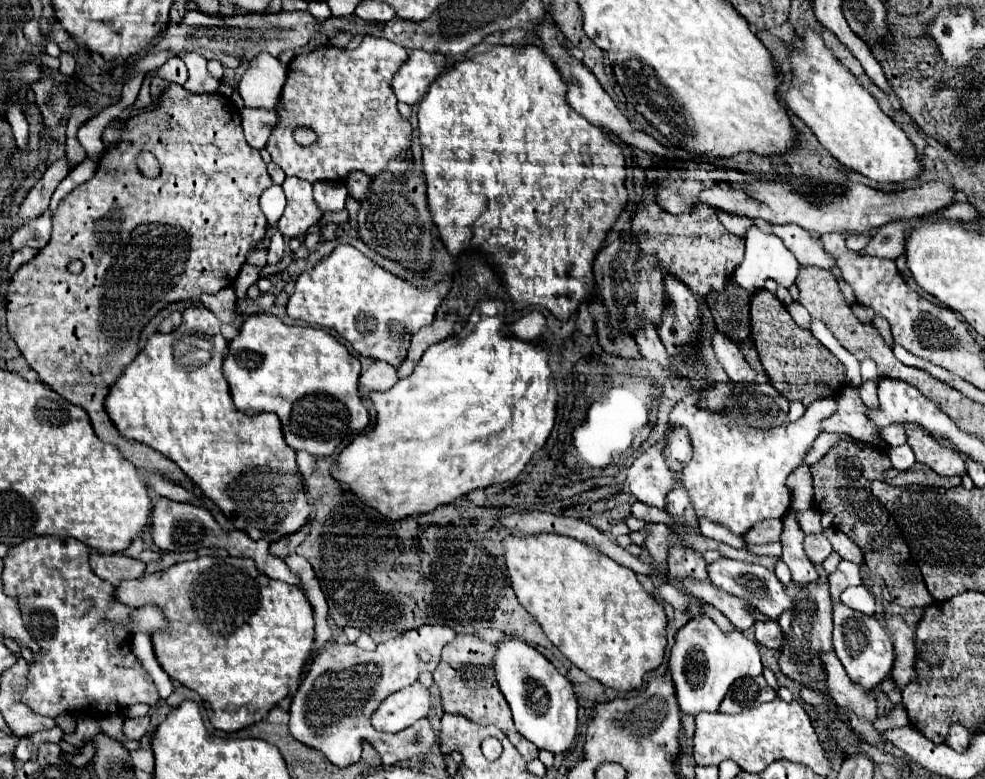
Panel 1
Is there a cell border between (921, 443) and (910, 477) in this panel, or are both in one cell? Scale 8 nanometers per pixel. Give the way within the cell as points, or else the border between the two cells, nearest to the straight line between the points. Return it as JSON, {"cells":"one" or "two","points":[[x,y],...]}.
{"cells":"two","points":[[916,462],[930,467],[938,475],[944,477],[960,476],[962,478]]}

